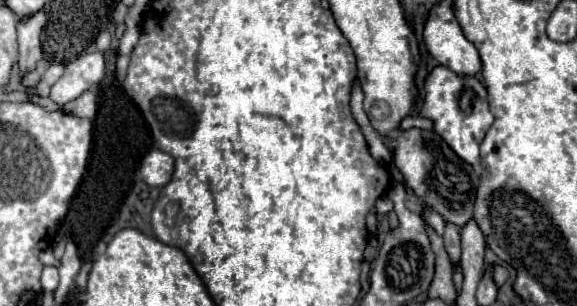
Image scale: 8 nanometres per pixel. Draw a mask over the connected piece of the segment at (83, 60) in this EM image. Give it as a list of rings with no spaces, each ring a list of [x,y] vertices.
[[[100,52],[82,54],[74,62],[66,64],[62,78],[52,86],[50,98],[56,104],[64,106],[64,104],[76,100],[92,84],[98,84],[104,78],[104,72],[106,72],[104,54],[100,54]]]

